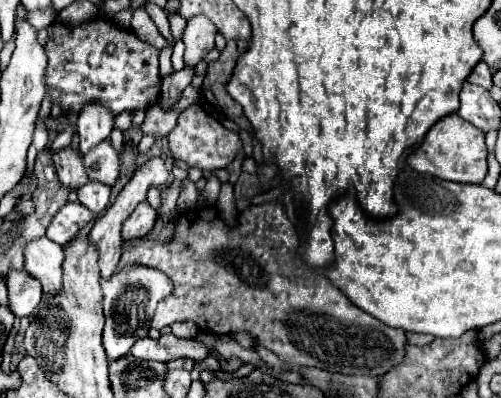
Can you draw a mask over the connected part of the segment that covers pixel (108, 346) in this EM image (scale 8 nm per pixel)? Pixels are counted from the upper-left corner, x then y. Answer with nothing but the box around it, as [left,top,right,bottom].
[100,265,172,361]

